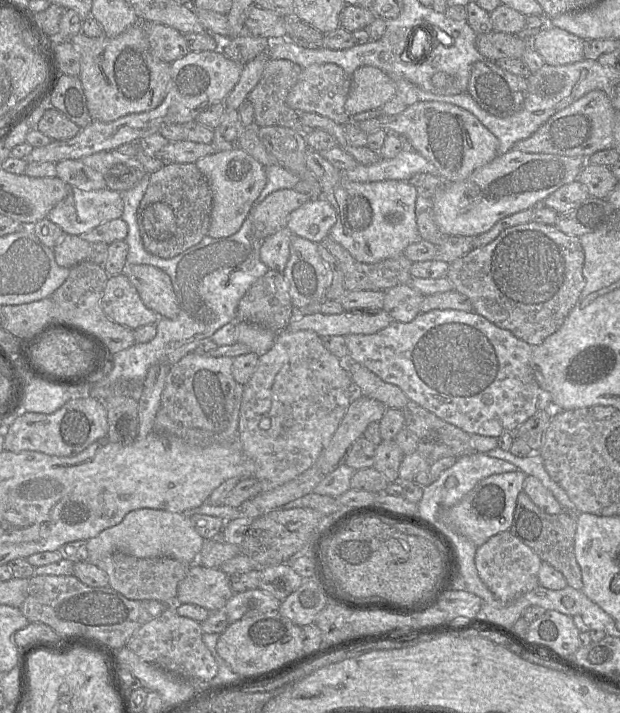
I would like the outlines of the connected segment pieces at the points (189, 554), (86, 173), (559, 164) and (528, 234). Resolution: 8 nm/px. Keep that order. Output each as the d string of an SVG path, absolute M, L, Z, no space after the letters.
M141 508L130 511L119 524L89 539L87 561L97 565L105 557L115 552L122 552L138 558L168 557L193 565L199 557L204 542L205 539L192 526L189 513Z
M80 159L57 162L56 176L69 186L85 191L107 188L102 174L85 165Z
M510 150L479 167L463 181L444 182L434 196L434 221L448 236L476 237L501 219L540 205L557 189L575 181L587 158Z
M534 221L512 226L503 230L497 238L487 245L473 248L467 254L449 264L446 277L453 285L453 290L465 295L471 301L473 311L499 328L510 331L518 339L528 343L532 347L539 346L550 335L554 334L564 323L571 310L578 302L585 287L583 275L584 250L580 237L569 236L560 231L555 225L545 225Z

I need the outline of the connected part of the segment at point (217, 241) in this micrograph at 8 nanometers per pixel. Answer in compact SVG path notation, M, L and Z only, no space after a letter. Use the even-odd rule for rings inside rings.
M146 174L133 188L120 192L124 205L121 218L128 226L125 239L128 245L127 265L145 264L164 271L171 279L179 314L173 320L159 317L155 324L156 336L151 341L135 343L109 358L112 362L110 373L104 379L92 383L89 389L89 395L99 400L105 400L114 394L126 394L110 386L127 381L143 383L152 365L174 365L186 354L194 352L199 341L210 338L225 324L236 321L240 299L251 285L269 270L260 260L262 241L253 233L250 215L235 234L224 238L211 238L206 235L197 245L173 258L163 259L147 252L138 228L137 209L149 182L150 175Z

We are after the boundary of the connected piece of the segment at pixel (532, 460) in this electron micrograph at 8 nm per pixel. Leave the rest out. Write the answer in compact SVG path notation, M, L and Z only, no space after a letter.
M496 447L486 452L486 454L490 457L512 463L526 475L538 478L541 483L552 492L556 500L562 506L563 510L575 511L574 504L569 499L564 489L560 487L547 473L544 467L543 459L539 453L531 453L531 455L527 457L520 458L513 455L510 451L504 451L499 447Z

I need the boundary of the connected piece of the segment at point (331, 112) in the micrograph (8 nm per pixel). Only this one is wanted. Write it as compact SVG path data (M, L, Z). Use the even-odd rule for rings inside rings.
M313 64L302 70L298 81L287 96L286 103L297 112L317 113L344 126L352 119L345 111L351 84L352 78L337 64Z

